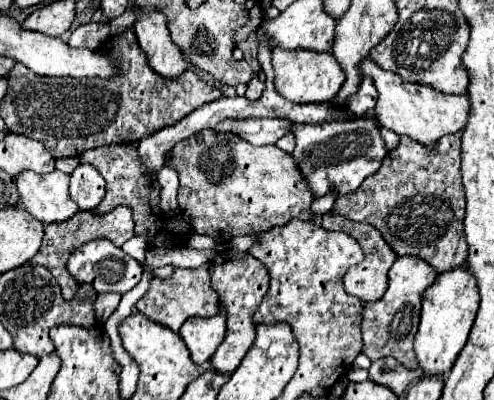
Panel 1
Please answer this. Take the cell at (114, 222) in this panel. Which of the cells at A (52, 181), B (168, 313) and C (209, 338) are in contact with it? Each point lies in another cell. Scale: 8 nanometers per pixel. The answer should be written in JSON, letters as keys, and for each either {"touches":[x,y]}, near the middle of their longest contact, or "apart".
{"A":{"touches":[64,221]},"B":"apart","C":"apart"}

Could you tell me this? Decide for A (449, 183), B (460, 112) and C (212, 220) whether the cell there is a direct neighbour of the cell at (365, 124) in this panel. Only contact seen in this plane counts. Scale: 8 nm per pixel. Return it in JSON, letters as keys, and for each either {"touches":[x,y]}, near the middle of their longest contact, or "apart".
{"A":{"touches":[367,178]},"B":{"touches":[376,120]},"C":{"touches":[302,175]}}

